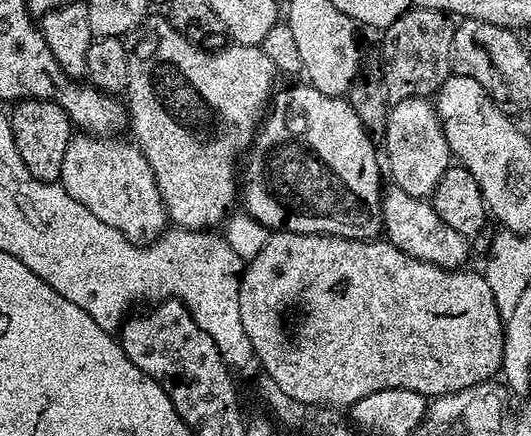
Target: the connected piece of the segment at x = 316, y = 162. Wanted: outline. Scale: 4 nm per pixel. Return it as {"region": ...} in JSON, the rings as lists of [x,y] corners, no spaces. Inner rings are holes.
{"region":[[[309,84],[302,85],[280,89],[269,103],[269,109],[245,154],[247,167],[241,170],[242,209],[249,217],[256,218],[262,226],[275,232],[292,230],[295,234],[378,239],[384,233],[385,182],[379,179],[381,158],[375,155],[376,143],[346,97],[325,96]]]}

